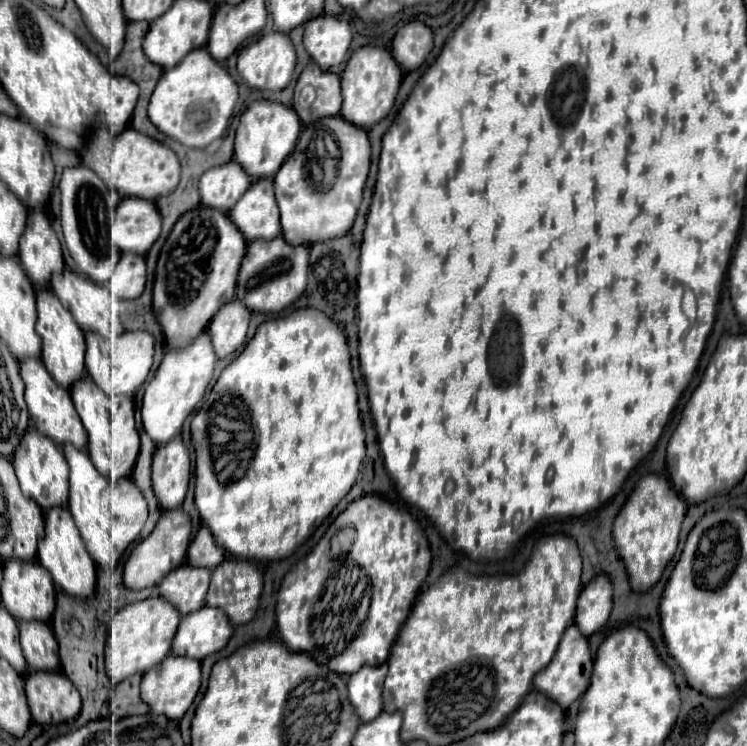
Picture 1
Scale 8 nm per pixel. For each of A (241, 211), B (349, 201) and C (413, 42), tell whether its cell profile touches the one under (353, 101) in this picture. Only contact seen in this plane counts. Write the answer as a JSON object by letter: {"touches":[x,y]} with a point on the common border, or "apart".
{"A":"apart","B":{"touches":[353,123]},"C":{"touches":[395,60]}}

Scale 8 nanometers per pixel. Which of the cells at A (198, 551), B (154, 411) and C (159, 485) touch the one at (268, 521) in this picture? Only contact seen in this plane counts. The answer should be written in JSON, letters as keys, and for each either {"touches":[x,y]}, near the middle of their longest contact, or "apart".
{"A":{"touches":[214,539]},"B":{"touches":[201,401]},"C":{"touches":[192,472]}}

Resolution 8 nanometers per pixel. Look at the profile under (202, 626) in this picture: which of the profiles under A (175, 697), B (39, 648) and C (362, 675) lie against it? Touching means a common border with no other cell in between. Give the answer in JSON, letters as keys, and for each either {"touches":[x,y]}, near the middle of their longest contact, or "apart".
{"A":{"touches":[185,655]},"B":"apart","C":"apart"}

